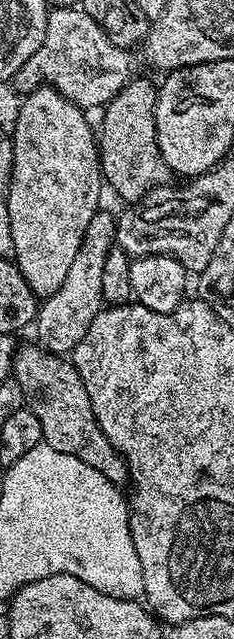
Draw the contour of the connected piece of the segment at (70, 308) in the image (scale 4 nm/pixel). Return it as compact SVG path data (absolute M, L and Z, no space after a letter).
M105 209L98 210L95 217L91 217L91 225L87 225L83 245L79 245L79 253L75 253L75 262L67 277L55 293L44 296L43 302L37 308L36 342L50 353L68 356L77 350L79 341L91 329L91 321L103 309L101 286L103 285L103 267L107 255L115 246L115 219L108 215Z

